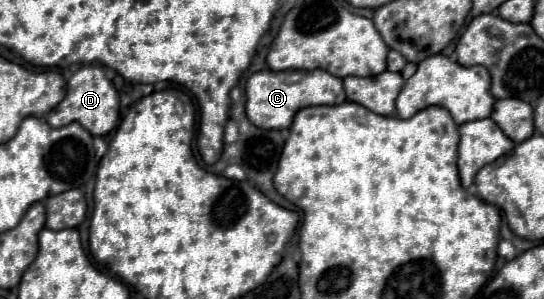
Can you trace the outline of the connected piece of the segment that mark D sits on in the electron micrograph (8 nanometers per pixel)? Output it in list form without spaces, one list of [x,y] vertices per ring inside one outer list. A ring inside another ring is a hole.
[[[87,65],[87,67],[81,67],[77,73],[73,73],[73,77],[67,83],[65,99],[45,119],[51,127],[63,127],[63,125],[77,121],[93,137],[109,135],[119,123],[119,95],[115,91],[113,83],[105,77],[103,67]]]

